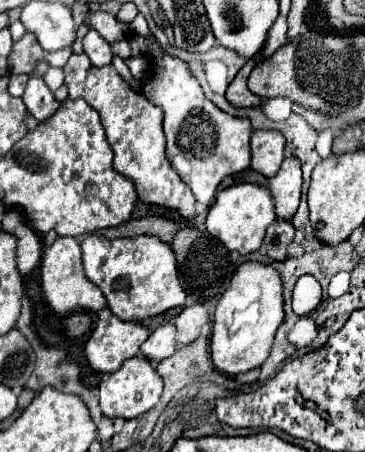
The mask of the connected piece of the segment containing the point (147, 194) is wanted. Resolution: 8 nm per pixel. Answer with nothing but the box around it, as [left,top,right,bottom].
[65,53,195,219]

